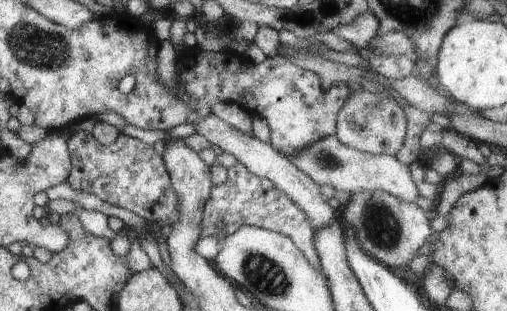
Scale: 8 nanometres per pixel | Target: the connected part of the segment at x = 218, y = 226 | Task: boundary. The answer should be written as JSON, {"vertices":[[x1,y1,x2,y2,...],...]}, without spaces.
{"vertices":[[239,162,227,168,226,174,227,181,225,183,212,185,209,189,209,197,203,203,199,237,209,237,209,235,215,235,215,233,225,237,233,231,237,231,243,225,265,228,289,237,295,247,303,253,307,263,313,269,322,271,318,253,315,251,312,242,312,227,305,213,271,181,248,173,247,169]]}

